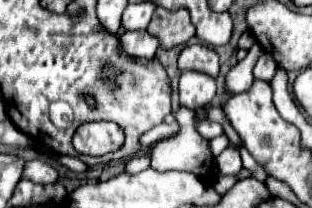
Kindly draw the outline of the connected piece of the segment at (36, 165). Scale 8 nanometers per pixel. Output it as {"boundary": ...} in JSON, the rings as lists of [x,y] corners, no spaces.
{"boundary":[[[28,161],[24,171],[22,171],[22,179],[30,179],[32,183],[56,183],[58,173],[54,167],[42,163],[42,161]]]}

